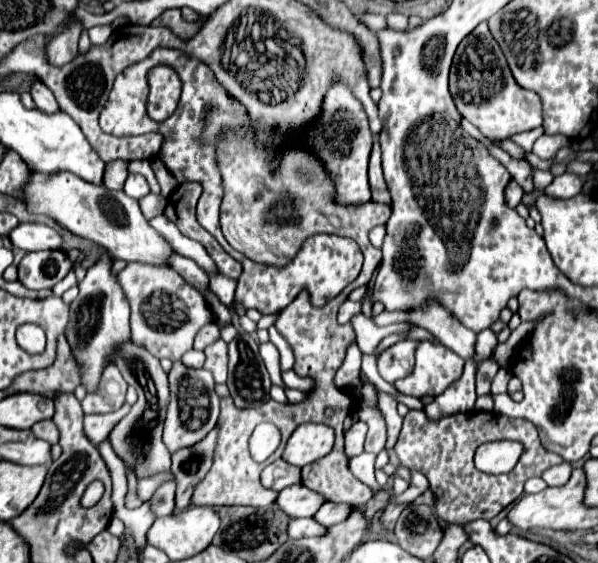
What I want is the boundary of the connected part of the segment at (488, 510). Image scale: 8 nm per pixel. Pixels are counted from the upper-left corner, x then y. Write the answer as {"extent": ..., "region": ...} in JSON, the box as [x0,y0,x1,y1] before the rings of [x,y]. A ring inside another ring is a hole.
{"extent":[394,410,560,524],"region":[[[410,410],[404,416],[402,430],[398,442],[394,446],[398,460],[408,470],[422,472],[434,492],[436,498],[436,514],[440,520],[448,520],[454,524],[468,522],[472,518],[494,518],[502,508],[522,496],[524,482],[534,476],[542,476],[542,472],[554,464],[560,464],[560,456],[550,454],[542,448],[536,426],[522,418],[502,418],[492,412],[466,412],[456,416],[446,416],[436,424],[428,424],[424,420],[422,410]],[[490,440],[518,440],[524,444],[524,454],[518,464],[500,476],[484,474],[474,468],[474,452],[480,444]]]}

